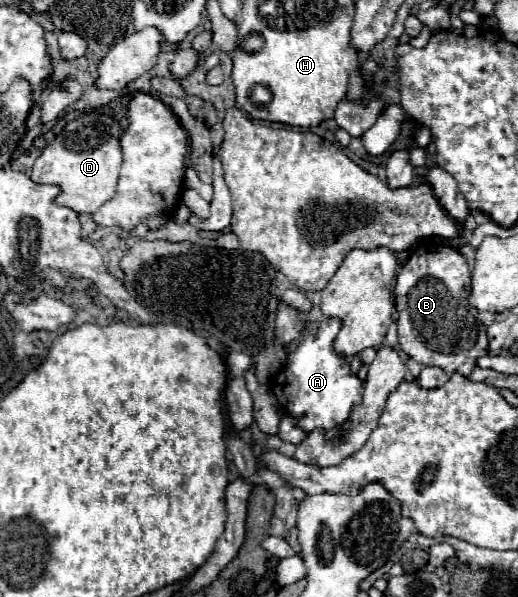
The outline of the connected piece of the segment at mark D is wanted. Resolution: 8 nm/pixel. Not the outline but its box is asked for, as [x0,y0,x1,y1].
[30,113,122,213]

